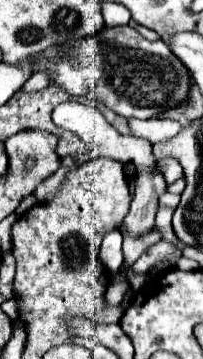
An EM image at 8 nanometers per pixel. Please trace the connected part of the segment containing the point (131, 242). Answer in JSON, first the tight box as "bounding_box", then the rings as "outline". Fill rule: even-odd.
{"bounding_box":[118,225,160,265],"outline":[[[118,225],[118,231],[124,235],[124,263],[126,263],[126,265],[132,265],[152,243],[160,241],[158,231],[154,231],[154,229],[152,229],[150,233],[146,233],[146,235],[140,235],[140,237],[132,235],[132,237],[130,237],[130,233],[124,231],[122,227],[124,227],[124,225]]]}

